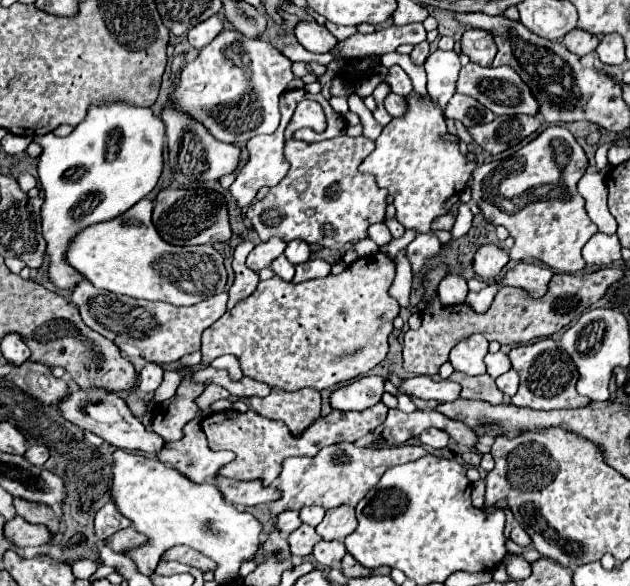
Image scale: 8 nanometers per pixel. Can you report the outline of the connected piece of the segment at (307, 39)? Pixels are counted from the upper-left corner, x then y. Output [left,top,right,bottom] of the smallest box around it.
[295,22,337,52]

